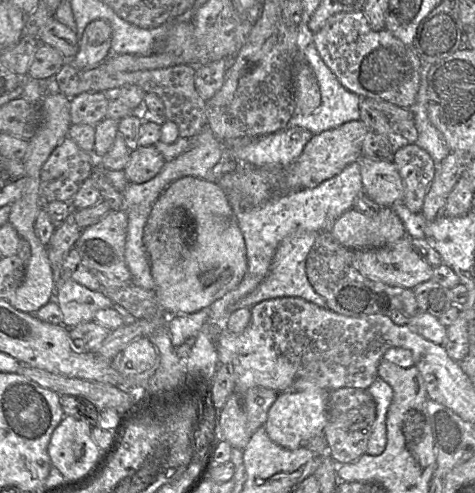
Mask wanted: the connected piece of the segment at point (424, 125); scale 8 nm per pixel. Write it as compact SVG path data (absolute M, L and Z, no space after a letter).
M422 62L422 76L420 81L420 88L417 94L416 101L414 105L410 108L414 116L415 126L418 132L418 137L415 142L417 146L424 149L432 158L433 162L438 165L442 160L449 154L448 149L442 134L432 125L429 120L427 106L426 106L426 92L427 92L427 73L423 72L423 62Z

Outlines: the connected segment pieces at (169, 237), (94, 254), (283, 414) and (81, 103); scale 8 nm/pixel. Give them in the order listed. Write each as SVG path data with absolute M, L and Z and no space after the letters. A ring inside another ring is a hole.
M209 172L205 176L205 179L186 176L171 183L155 200L144 226L142 241L150 264L151 274L155 282L155 292L160 304L170 316L191 314L205 307L209 307L214 301L224 296L227 292L235 289L242 281L247 271L245 242L241 230L238 227L236 216L234 215L222 188L211 181L218 181L218 179ZM189 229L194 230L192 240L183 238L185 231Z
M110 210L99 222L81 230L74 247L82 263L99 280L103 288L120 288L132 284L125 260L128 218L123 210Z
M299 378L289 390L278 393L275 402L268 410L264 424L267 435L274 443L293 450L305 447L308 440L323 435L328 421L328 390L305 378Z
M83 92L70 98L71 124L96 125L104 118L111 94Z

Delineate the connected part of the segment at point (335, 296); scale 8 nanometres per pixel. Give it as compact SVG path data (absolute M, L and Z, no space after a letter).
M329 231L317 234L314 245L306 258L306 275L314 290L325 299L328 309L349 317L363 317L371 314L385 314L388 316L392 310L399 310L407 317L412 317L421 312L412 289L371 280L353 267L352 259L353 250L342 246Z

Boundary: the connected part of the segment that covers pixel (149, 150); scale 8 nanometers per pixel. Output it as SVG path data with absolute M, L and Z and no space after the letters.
M154 145L138 146L130 151L129 160L123 171L129 183L141 184L155 177L165 162Z

